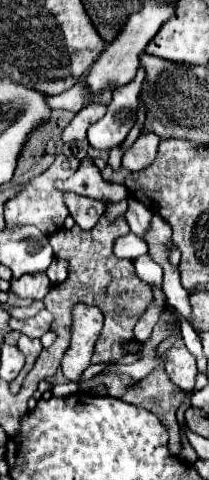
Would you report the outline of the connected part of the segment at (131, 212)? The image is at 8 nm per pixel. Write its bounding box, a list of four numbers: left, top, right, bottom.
[126,197,152,235]

